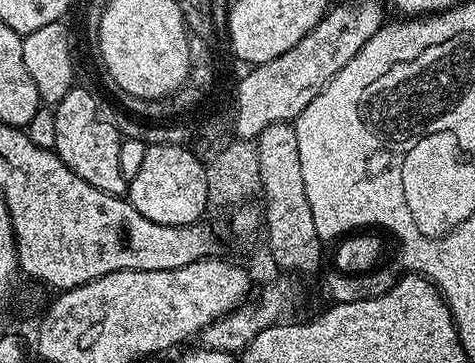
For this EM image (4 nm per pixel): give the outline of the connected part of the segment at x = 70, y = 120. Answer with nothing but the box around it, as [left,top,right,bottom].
[53,85,128,196]

